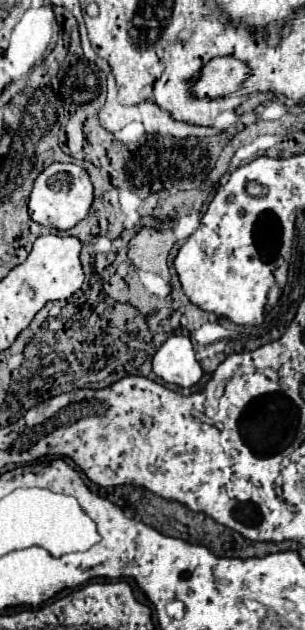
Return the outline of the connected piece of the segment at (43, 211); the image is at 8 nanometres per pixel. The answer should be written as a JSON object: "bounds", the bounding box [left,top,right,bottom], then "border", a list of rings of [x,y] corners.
{"bounds":[28,162,94,230],"border":[[[54,162],[46,166],[40,176],[34,180],[30,200],[28,200],[28,212],[30,218],[42,226],[50,226],[56,230],[68,230],[76,226],[82,218],[86,218],[90,206],[92,206],[94,194],[92,194],[92,182],[88,172],[72,162]]]}

